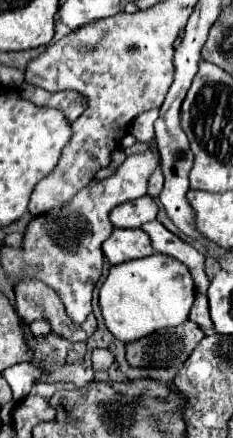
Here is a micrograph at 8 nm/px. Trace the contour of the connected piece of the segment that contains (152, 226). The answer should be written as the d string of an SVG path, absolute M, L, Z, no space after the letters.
M158 220L146 222L142 226L142 230L150 236L152 246L154 246L156 252L168 254L168 256L184 262L188 266L194 282L196 282L198 294L206 294L210 282L206 278L206 272L204 272L204 254L198 252L196 248L192 248L190 244L182 242L176 234L172 234L170 230L166 230Z

